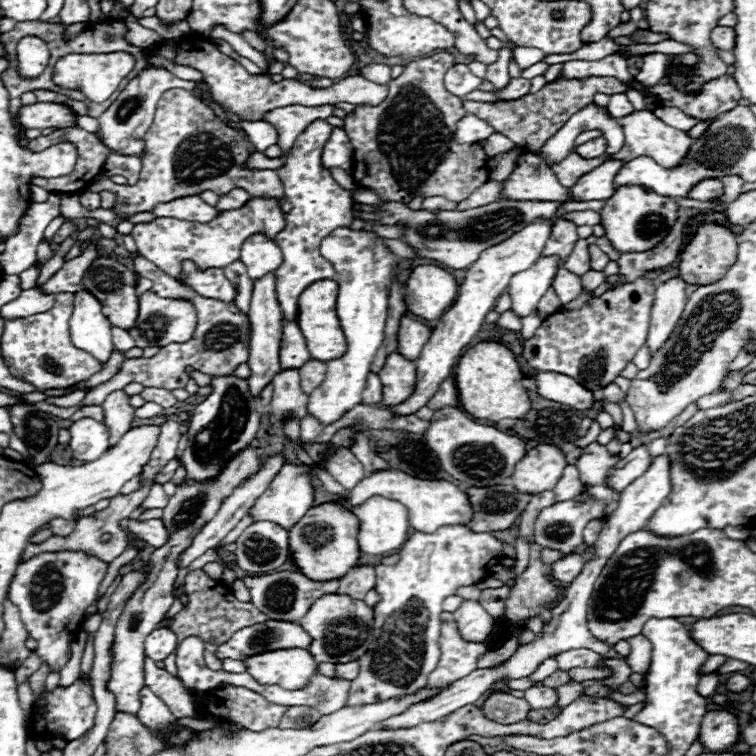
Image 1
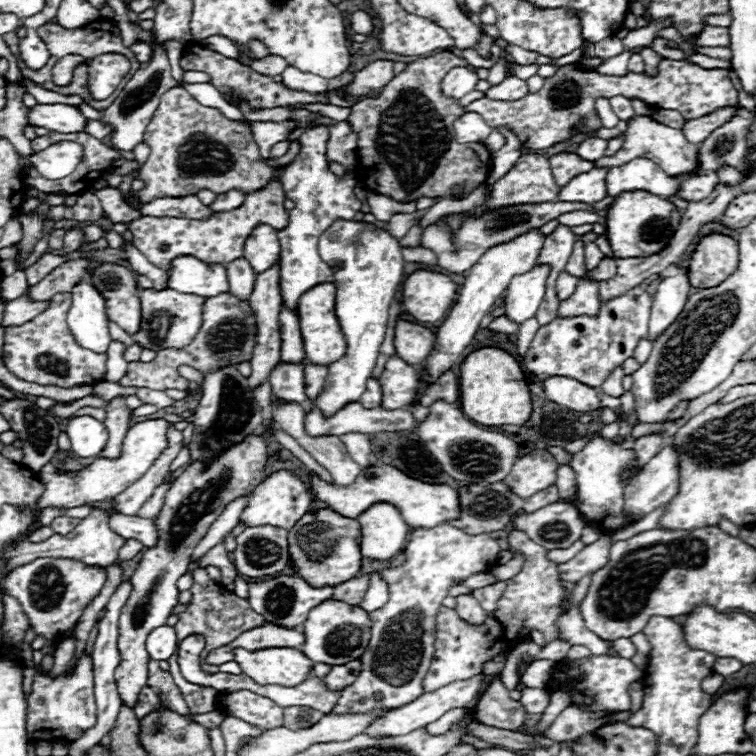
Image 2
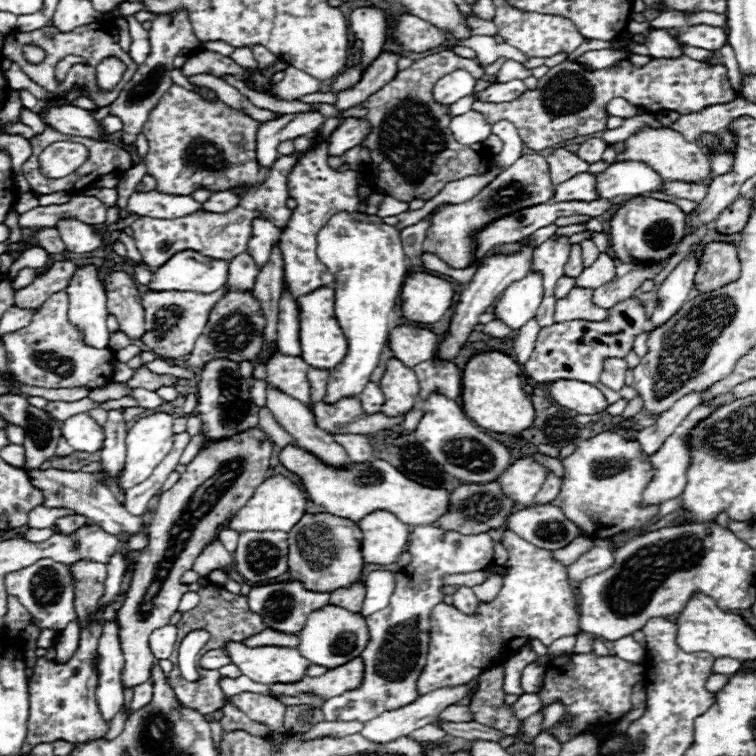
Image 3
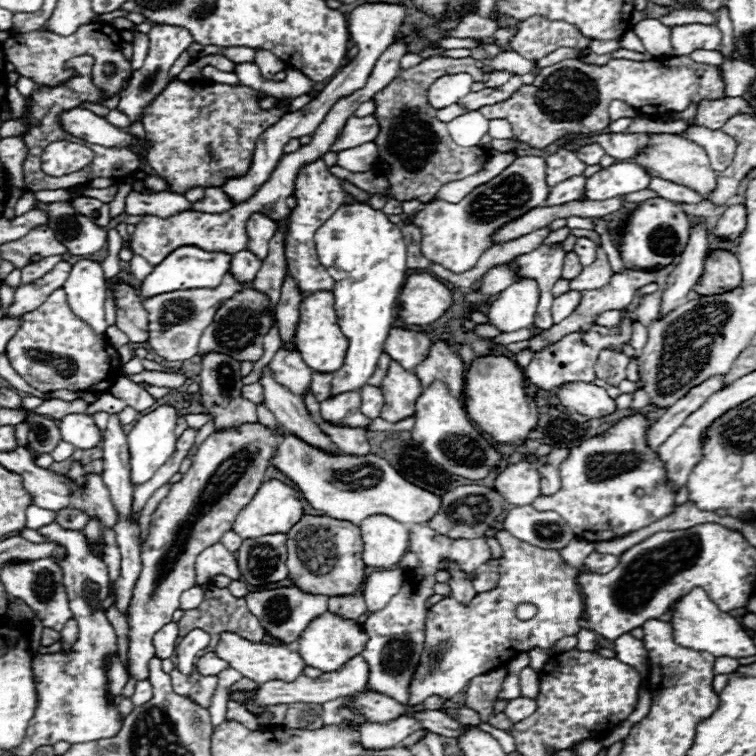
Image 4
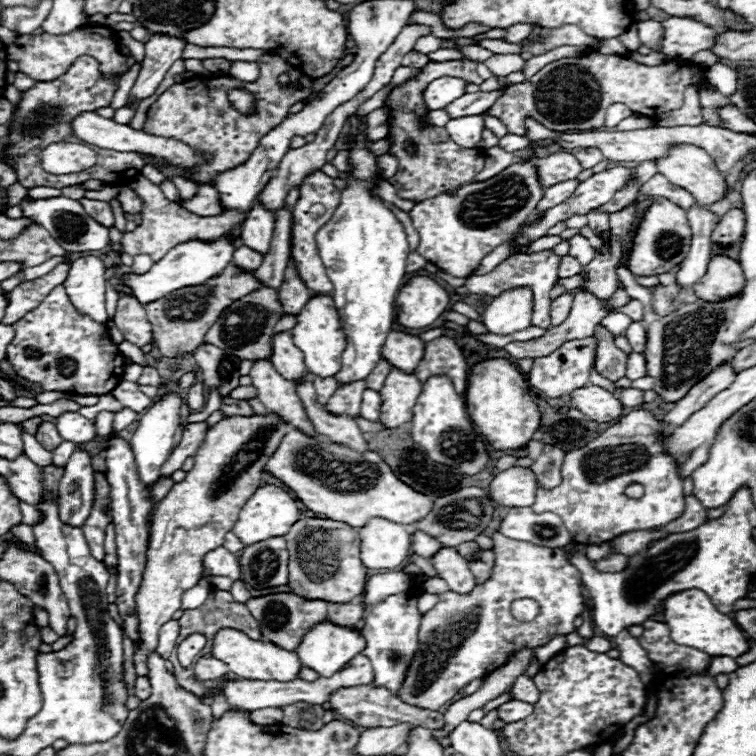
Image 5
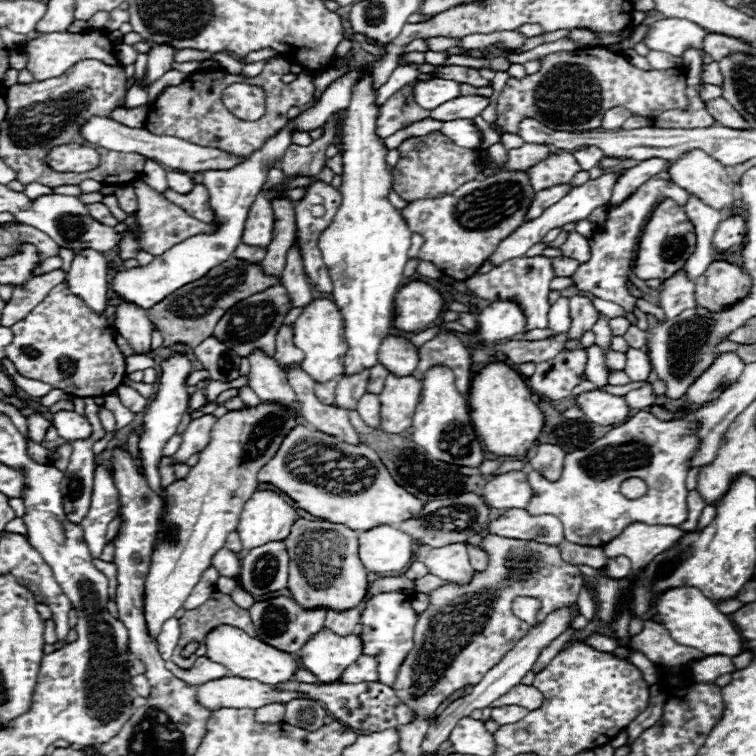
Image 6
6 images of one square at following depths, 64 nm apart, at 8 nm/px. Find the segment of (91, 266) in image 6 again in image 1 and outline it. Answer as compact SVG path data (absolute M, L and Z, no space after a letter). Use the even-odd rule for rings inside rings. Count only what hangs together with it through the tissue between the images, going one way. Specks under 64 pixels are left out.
M88 290L74 292L74 310L70 316L70 338L76 348L90 352L102 364L112 352L112 324L102 314L102 304Z

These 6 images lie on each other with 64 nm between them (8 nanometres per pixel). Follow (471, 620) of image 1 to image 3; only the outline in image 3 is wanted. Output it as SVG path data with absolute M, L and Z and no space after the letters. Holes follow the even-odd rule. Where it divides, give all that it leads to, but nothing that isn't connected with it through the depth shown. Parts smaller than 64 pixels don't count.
M458 586L456 592L452 594L452 598L454 598L454 606L460 608L464 614L472 614L478 606L478 600L476 600L472 588L466 588L466 586Z

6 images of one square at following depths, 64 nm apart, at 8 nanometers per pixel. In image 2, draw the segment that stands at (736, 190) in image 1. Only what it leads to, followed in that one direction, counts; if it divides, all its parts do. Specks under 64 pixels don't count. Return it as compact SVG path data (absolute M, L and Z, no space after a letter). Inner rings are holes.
M726 166L726 168L720 168L716 174L718 174L718 178L722 180L722 183L731 186L739 185L745 180L739 171L729 166Z

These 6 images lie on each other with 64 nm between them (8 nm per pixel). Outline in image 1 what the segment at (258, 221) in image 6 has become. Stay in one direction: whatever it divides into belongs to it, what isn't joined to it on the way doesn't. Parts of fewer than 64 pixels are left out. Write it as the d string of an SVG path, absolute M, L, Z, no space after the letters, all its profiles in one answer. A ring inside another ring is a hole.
M258 232L256 236L244 240L240 260L246 264L250 278L258 280L282 264L282 252L274 240L268 240L268 236Z

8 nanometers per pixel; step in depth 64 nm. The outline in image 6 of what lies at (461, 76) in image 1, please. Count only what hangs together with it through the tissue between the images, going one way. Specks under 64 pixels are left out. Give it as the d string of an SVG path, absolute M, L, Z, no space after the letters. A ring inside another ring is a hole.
M436 78L430 82L416 82L416 104L424 110L434 110L436 106L458 98L460 96L460 84L454 80L444 80L444 78Z

